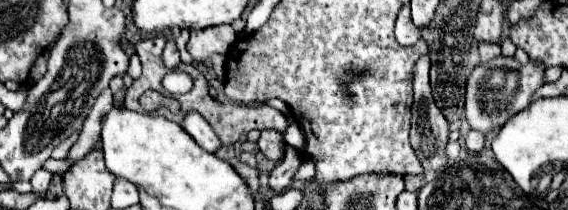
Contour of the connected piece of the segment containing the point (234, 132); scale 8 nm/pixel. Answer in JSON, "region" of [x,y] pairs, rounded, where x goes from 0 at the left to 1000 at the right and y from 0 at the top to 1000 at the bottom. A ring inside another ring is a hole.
{"region":[[[317,300],[310,329],[313,329],[313,338],[327,338],[331,357],[338,357],[338,376],[342,376],[342,424],[338,424],[335,443],[327,443],[327,452],[303,452],[303,462],[317,490],[317,519],[320,519],[317,543],[306,548],[305,562],[301,562],[303,576],[317,590],[324,548],[331,538],[331,519],[345,519],[345,529],[349,529],[356,557],[363,557],[363,576],[373,595],[377,633],[384,643],[384,662],[387,662],[387,681],[391,681],[394,700],[415,681],[426,633],[437,633],[437,624],[444,624],[444,614],[454,614],[454,624],[461,624],[461,614],[486,614],[486,624],[500,633],[500,595],[507,595],[507,576],[504,576],[504,557],[500,557],[493,529],[486,529],[486,519],[479,519],[479,510],[472,510],[472,500],[461,500],[461,510],[426,510],[426,500],[415,500],[415,490],[408,490],[408,481],[401,481],[401,500],[384,490],[384,481],[377,481],[377,471],[366,452],[366,386],[363,386],[363,367],[359,367],[342,310]]]}

